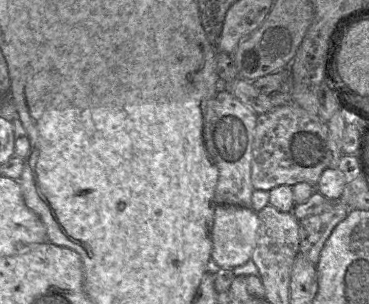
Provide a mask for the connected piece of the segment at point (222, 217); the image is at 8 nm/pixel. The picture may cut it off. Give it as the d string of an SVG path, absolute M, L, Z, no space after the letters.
M217 205L212 230L212 268L234 269L247 263L256 245L259 217L251 207Z

